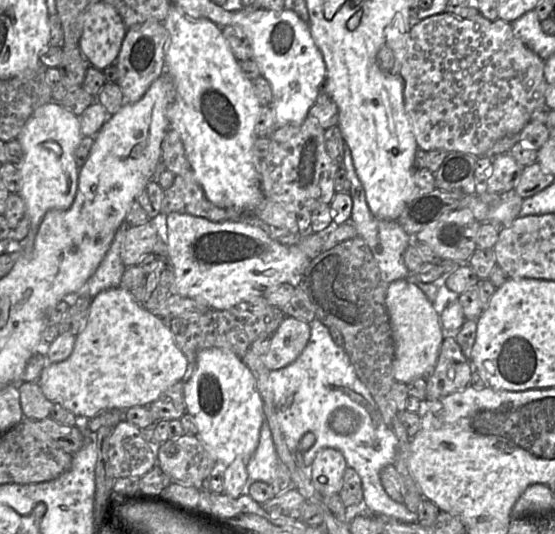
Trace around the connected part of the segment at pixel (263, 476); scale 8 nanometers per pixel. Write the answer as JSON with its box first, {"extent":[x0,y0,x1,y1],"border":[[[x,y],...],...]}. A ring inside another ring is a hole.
{"extent":[245,419,278,489],"border":[[[265,419],[261,426],[258,446],[247,461],[248,480],[245,489],[255,481],[271,484],[276,477],[278,459],[271,430]]]}

